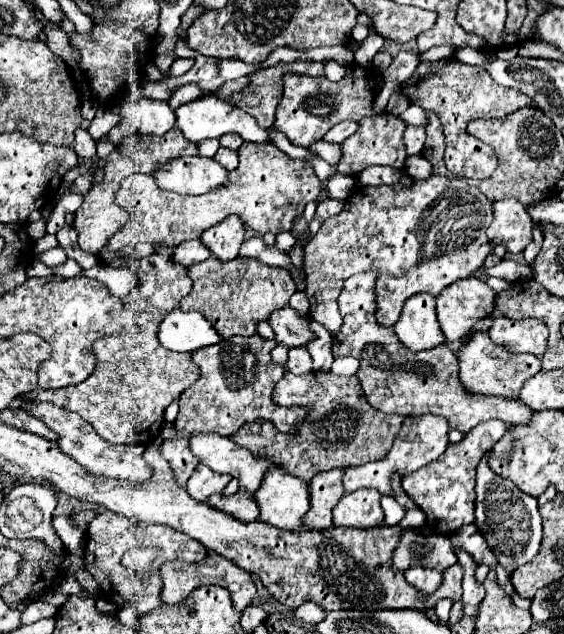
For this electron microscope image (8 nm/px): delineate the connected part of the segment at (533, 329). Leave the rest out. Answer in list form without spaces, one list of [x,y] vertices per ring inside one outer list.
[[[494,317],[492,327],[488,329],[488,337],[508,351],[532,353],[536,357],[542,357],[542,353],[546,351],[548,329],[538,319],[514,321],[506,317]]]

